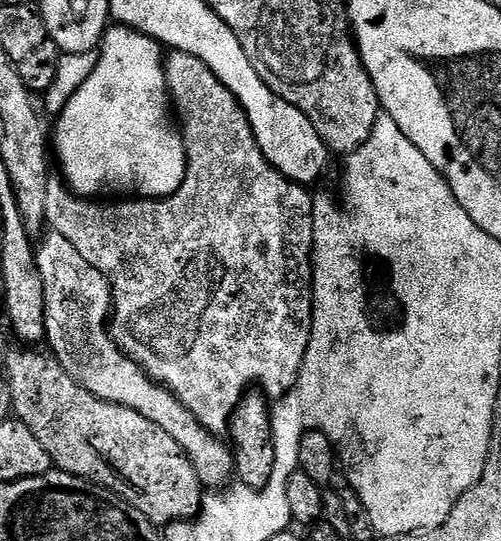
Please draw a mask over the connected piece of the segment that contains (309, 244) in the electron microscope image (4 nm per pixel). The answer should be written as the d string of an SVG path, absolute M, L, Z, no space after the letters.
M171 50L168 55L165 58L167 93L177 111L183 143L187 149L187 171L181 188L177 188L177 192L167 198L115 200L112 201L115 202L112 206L102 206L102 201L80 198L78 194L71 193L62 177L51 176L48 180L47 217L50 229L65 236L65 240L69 240L69 244L73 244L73 248L77 248L77 252L81 252L81 256L85 256L85 260L89 260L89 264L93 264L93 268L97 268L97 272L101 272L111 286L113 301L109 333L116 346L155 382L166 387L205 429L213 435L221 436L228 431L232 412L244 394L248 393L251 384L259 384L258 389L271 400L282 398L295 386L311 339L311 251L315 249L315 198L307 191L310 189L306 185L289 181L280 170L275 170L267 163L267 158L253 136L247 113L241 108L233 92L229 92L229 88L225 88L225 84L221 84L221 80L213 76L209 67L201 64L197 56L189 56L180 50Z

